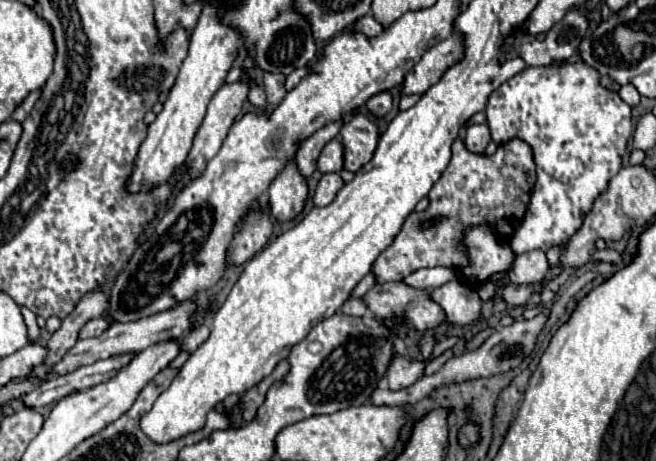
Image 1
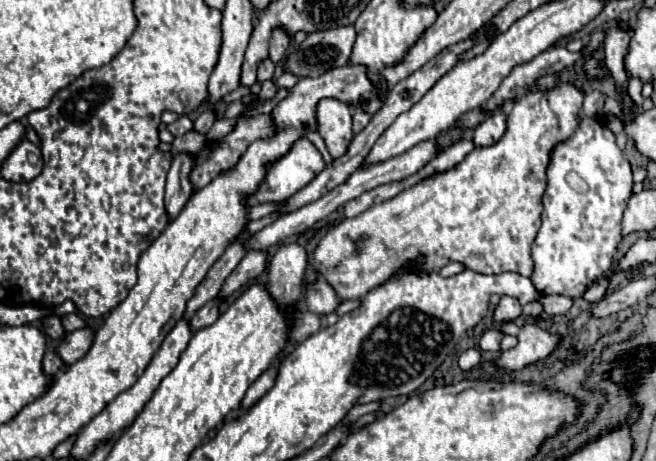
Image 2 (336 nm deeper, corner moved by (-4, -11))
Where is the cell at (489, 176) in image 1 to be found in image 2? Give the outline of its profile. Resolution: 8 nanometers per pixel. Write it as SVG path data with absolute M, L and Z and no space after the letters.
M560 84L552 92L528 92L516 98L512 112L508 114L508 128L504 136L486 148L474 148L454 168L434 174L416 186L400 192L384 204L376 204L356 218L344 218L308 256L308 264L336 288L340 300L360 300L372 288L384 284L402 268L418 268L422 272L438 272L450 262L462 262L466 268L482 274L518 272L532 276L530 248L540 230L542 194L546 190L546 166L556 144L568 140L580 122L584 90L576 84Z

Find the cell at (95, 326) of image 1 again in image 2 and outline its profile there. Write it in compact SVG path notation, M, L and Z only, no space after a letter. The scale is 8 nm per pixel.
M64 314L64 316L62 316L62 326L64 326L66 332L74 332L74 330L78 330L78 328L84 328L86 322L84 322L82 318L78 318L76 314Z

